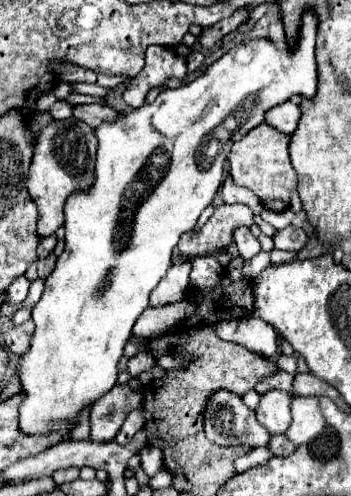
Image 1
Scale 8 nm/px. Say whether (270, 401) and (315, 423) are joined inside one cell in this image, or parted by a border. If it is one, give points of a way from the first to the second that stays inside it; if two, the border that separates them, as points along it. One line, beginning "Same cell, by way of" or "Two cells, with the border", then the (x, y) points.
Two cells, with the border (285, 435), (292, 424), (292, 397)

